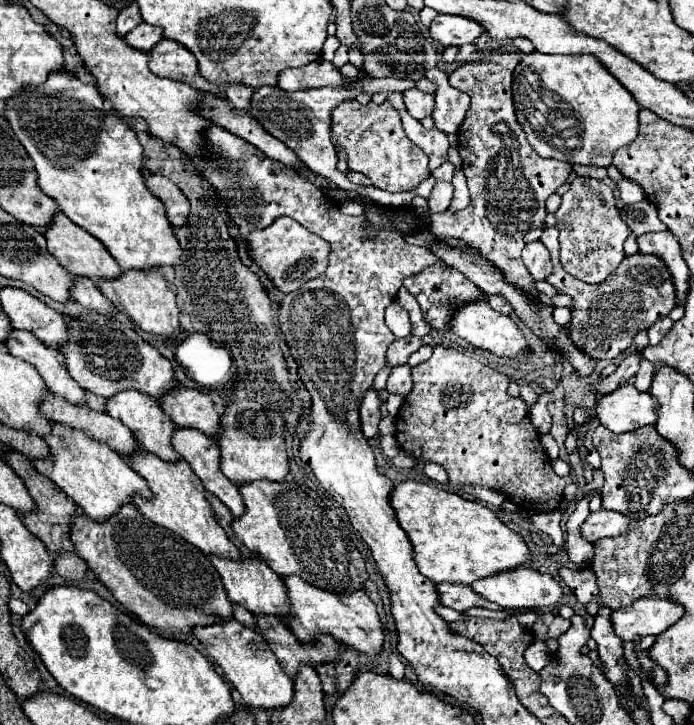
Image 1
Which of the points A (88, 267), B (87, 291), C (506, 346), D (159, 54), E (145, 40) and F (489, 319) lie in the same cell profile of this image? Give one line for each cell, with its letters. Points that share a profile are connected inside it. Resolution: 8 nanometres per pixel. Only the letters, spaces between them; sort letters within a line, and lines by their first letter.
A
B
C F
D
E

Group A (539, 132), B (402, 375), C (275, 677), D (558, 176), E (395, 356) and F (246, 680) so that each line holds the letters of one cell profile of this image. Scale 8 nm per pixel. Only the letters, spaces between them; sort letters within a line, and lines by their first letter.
A
B
C F
D
E

